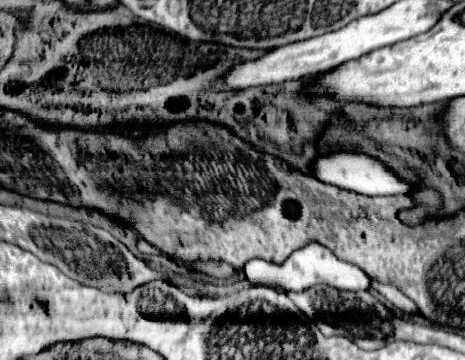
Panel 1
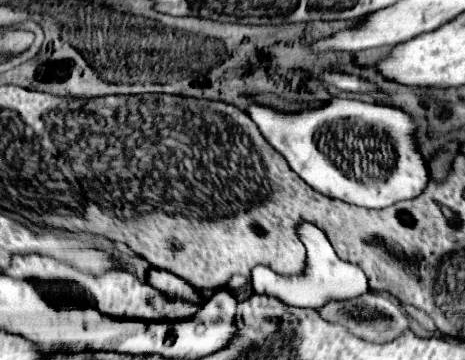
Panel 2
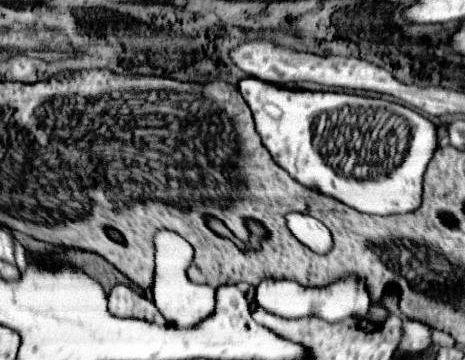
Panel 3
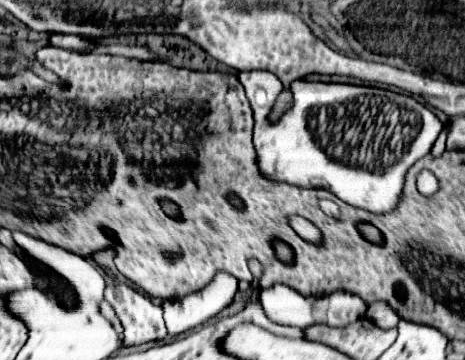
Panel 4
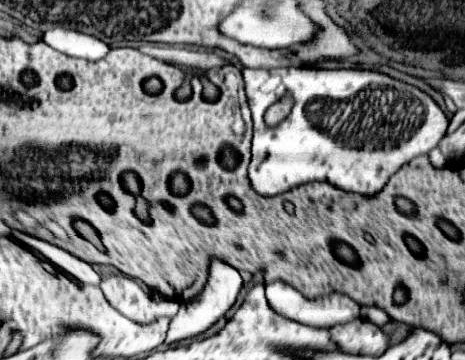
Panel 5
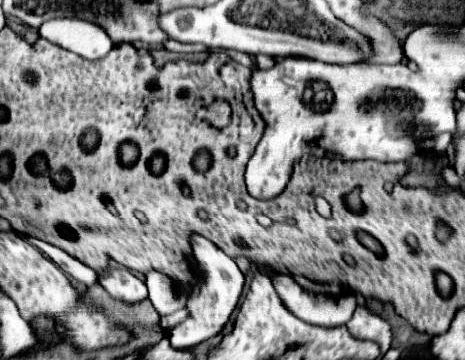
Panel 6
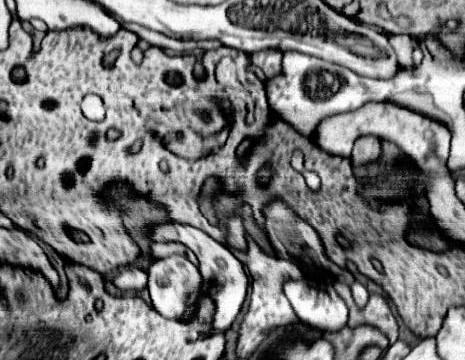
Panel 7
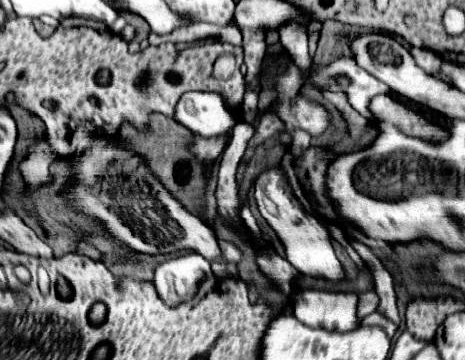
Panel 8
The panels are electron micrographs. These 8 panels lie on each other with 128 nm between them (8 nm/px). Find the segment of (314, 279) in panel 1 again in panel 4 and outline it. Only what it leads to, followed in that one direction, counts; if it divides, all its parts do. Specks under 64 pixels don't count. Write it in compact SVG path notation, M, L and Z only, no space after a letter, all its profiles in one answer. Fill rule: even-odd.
M291 216L289 218L290 226L298 232L304 240L314 244L320 244L322 242L322 234L316 226L314 226L310 221L302 218L300 216ZM274 284L261 290L259 300L268 318L278 324L308 328L318 324L314 316L314 298L300 296L294 288ZM332 292L328 296L328 300L320 300L322 306L322 316L320 316L320 324L328 324L328 326L344 326L344 324L352 324L354 318L360 320L366 312L366 304L360 296L354 296L350 292Z

